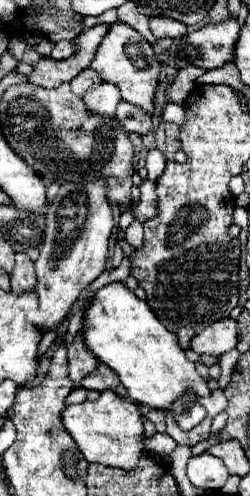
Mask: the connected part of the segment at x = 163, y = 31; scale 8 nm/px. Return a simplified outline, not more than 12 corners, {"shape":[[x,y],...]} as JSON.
{"shape":[[150,17],[154,37],[180,39],[188,33],[186,25]]}

